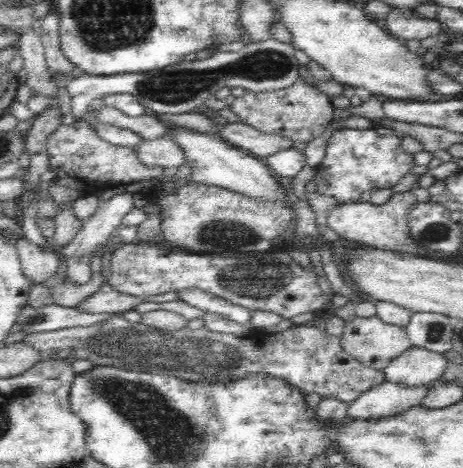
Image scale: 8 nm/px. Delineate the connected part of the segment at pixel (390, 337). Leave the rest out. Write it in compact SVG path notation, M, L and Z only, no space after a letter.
M354 315L354 318L349 319L344 325L340 339L343 350L349 356L354 357L360 364L370 366L370 368L380 370L380 372L383 372L395 357L413 346L405 329L390 325L375 315L370 317Z

